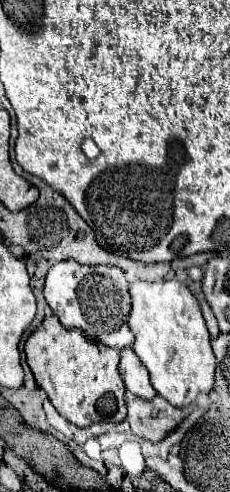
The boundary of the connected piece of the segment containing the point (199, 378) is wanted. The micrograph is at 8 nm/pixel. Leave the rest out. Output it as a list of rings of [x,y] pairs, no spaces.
[[[134,281],[130,283],[132,311],[128,327],[134,333],[132,349],[150,373],[150,383],[158,395],[174,407],[186,407],[196,401],[198,393],[210,393],[214,385],[214,353],[210,333],[196,297],[180,281]]]

